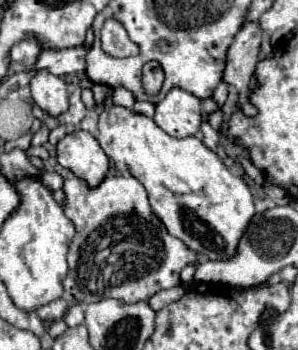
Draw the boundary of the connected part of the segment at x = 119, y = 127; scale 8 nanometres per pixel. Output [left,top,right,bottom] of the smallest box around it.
[97,105,255,261]

